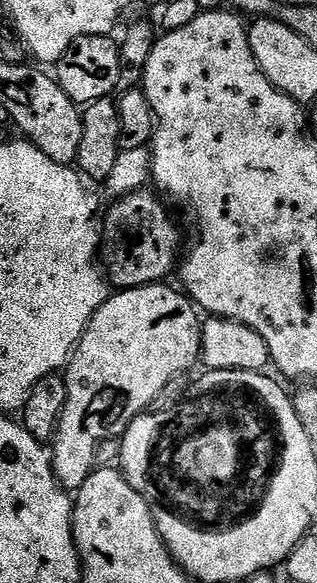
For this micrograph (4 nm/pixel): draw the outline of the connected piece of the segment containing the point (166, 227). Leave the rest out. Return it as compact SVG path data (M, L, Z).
M143 188L115 199L111 203L113 206L109 208L108 215L105 218L103 215L103 229L107 237L108 234L112 237L106 242L108 255L105 256L103 265L113 287L131 288L160 284L167 279L164 277L171 270L173 273L177 269L178 259L182 254L180 230L159 200L161 201L151 189Z

